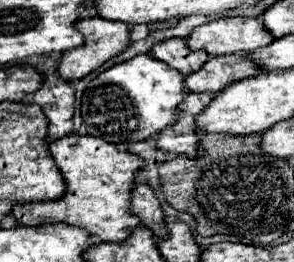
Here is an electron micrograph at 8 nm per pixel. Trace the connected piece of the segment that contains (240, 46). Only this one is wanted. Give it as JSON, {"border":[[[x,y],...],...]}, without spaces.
{"border":[[[218,18],[198,26],[188,36],[192,50],[206,50],[210,56],[254,52],[274,42],[260,18]]]}

